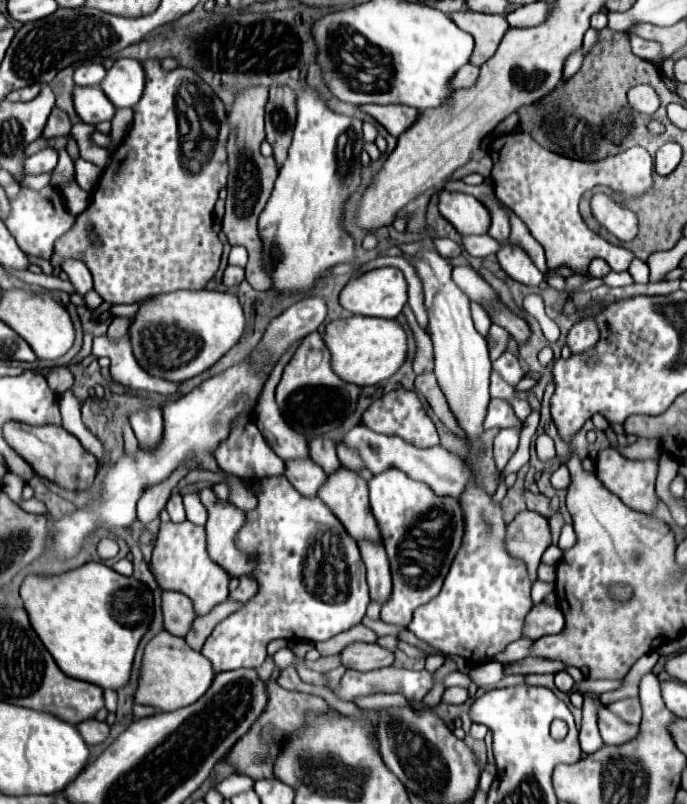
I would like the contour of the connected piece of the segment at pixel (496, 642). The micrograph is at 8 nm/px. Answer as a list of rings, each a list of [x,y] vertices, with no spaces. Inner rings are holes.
[[[475,479],[467,485],[459,501],[465,513],[463,545],[445,577],[441,593],[415,609],[407,629],[445,655],[461,655],[475,667],[493,661],[505,645],[521,637],[523,619],[533,603],[527,567],[505,551],[501,507],[491,503],[491,497],[475,485]]]

